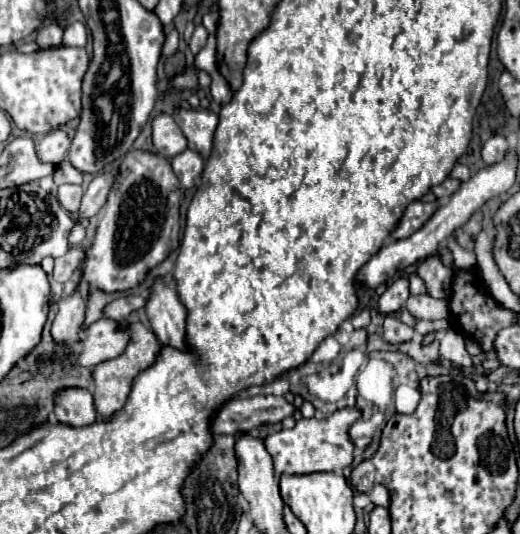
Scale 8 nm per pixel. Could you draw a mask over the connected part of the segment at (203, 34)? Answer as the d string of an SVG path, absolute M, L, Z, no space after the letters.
M198 25L196 31L194 31L194 35L192 35L192 41L190 41L190 49L192 49L194 55L206 45L206 39L208 39L208 31L202 25Z

